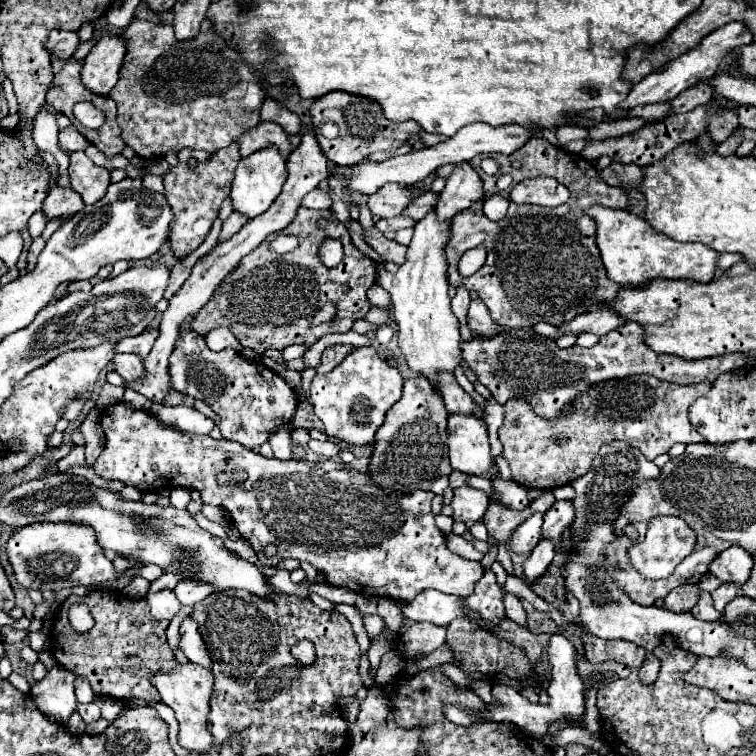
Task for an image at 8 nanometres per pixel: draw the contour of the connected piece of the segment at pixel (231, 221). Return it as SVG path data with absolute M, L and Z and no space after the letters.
M232 212L232 216L222 224L222 232L220 232L220 236L218 236L218 244L224 242L224 240L228 240L230 236L234 236L234 234L236 234L236 232L246 224L246 222L248 222L248 220L246 220L244 216Z

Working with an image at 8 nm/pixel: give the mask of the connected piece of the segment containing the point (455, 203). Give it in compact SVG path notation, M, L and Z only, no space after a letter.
M468 162L458 164L446 180L446 188L440 192L440 200L434 208L434 214L438 220L446 222L456 212L472 206L480 198L484 198L484 190L478 172L472 170Z

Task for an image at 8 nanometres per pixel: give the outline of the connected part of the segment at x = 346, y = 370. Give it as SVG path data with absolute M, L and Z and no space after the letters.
M372 346L354 348L340 366L324 376L316 376L310 390L310 402L316 416L324 422L324 432L354 446L372 444L374 434L384 422L384 414L402 394L402 376Z

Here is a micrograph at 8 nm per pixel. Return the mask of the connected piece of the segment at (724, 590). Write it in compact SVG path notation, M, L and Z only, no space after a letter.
M722 584L718 590L712 592L714 608L716 608L718 612L724 612L726 604L728 604L732 598L736 598L738 594L740 594L740 588L738 588L736 584Z

